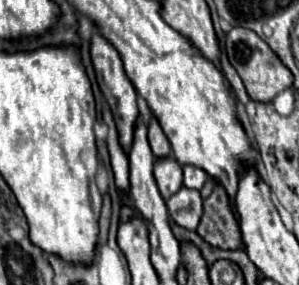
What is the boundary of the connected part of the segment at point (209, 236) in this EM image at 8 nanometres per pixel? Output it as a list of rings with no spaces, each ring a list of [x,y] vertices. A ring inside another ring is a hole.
[[[214,185],[212,195],[204,199],[198,235],[216,249],[244,251],[242,235],[238,235],[238,223],[234,221],[234,215],[228,207],[228,197],[220,185]]]

